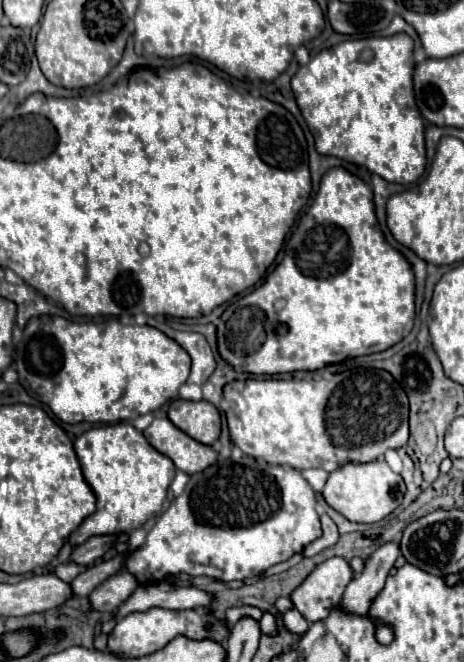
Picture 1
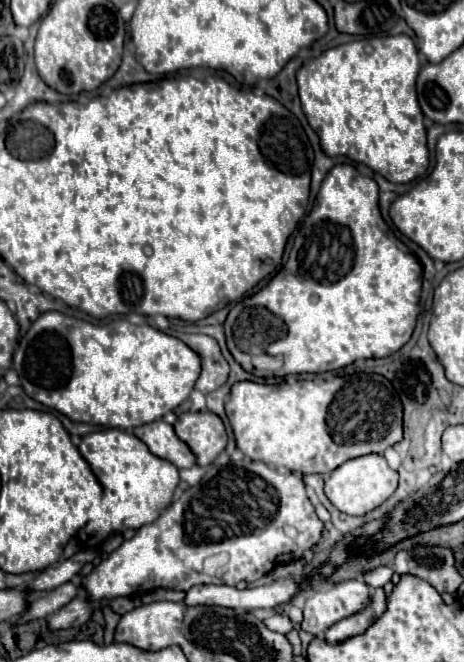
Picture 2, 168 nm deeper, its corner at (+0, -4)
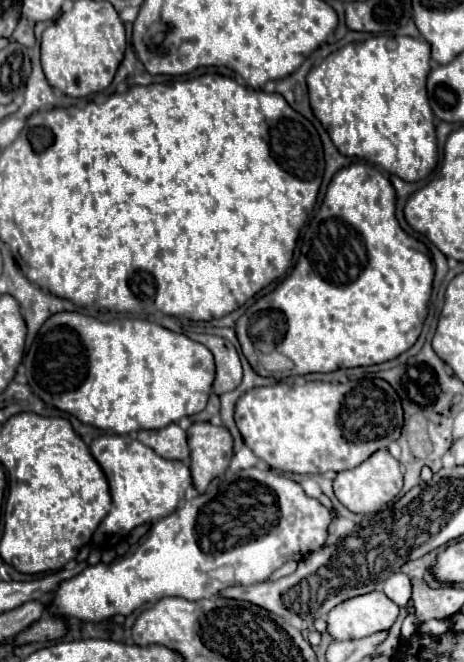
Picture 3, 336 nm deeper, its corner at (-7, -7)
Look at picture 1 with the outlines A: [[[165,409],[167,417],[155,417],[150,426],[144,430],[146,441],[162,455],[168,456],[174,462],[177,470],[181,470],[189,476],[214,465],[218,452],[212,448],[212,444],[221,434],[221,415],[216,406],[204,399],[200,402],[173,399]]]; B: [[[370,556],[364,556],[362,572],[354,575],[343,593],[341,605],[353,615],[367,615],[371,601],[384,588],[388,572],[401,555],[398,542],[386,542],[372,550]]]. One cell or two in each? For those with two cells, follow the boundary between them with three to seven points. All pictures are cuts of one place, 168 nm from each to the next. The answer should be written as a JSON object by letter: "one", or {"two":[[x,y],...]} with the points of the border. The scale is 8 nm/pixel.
{"A":{"two":[[167,416],[177,427],[191,437],[203,444],[211,445]]},"B":"one"}

